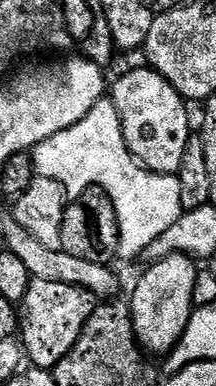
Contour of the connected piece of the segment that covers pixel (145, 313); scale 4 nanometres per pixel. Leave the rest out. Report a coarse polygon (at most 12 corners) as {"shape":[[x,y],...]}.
{"shape":[[192,256],[150,263],[127,303],[137,343],[164,358],[195,311]]}

